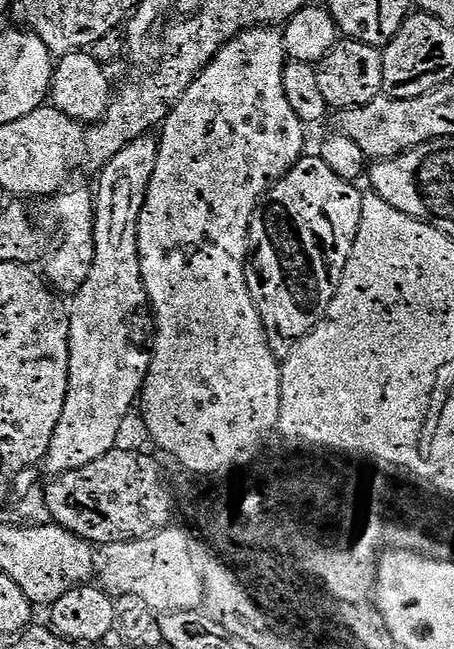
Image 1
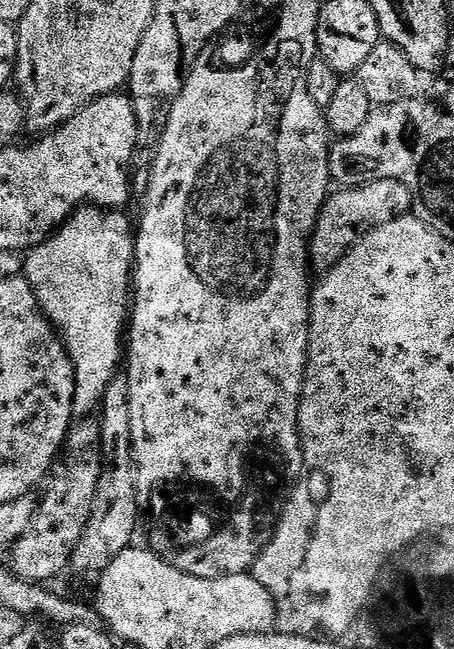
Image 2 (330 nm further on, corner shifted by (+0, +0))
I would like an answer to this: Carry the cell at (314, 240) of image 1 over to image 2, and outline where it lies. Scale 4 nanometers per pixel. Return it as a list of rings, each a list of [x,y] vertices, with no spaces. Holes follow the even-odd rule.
[[[375,179],[368,183],[355,185],[338,192],[333,191],[324,201],[316,221],[316,227],[311,231],[308,240],[309,263],[315,273],[316,271],[320,272],[319,274],[331,272],[332,268],[348,253],[348,249],[355,245],[365,232],[411,213],[412,195],[410,190],[407,190],[406,186],[402,185],[402,182],[398,182],[397,179]]]

